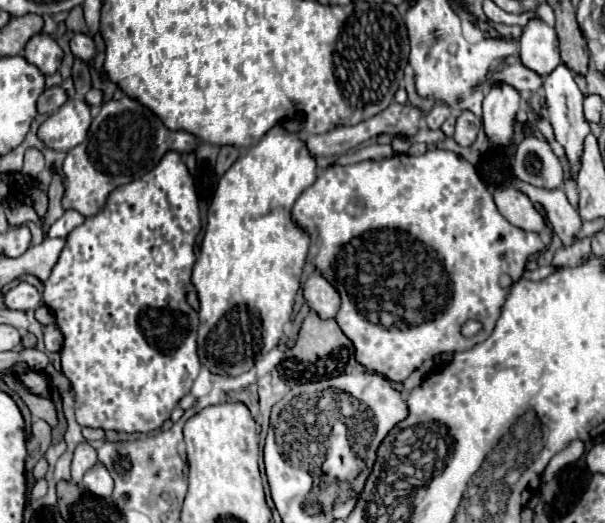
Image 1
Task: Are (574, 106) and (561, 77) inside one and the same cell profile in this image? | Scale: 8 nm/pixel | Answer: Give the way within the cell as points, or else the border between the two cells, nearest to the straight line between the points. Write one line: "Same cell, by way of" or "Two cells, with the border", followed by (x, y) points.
Same cell, by way of (572, 90)

